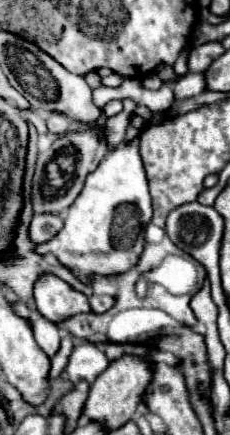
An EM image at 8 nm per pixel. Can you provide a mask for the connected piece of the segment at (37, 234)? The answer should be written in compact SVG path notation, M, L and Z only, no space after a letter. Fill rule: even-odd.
M39 213L33 217L31 223L31 239L35 243L45 243L51 241L63 227L63 217L61 215L51 215L51 213Z

